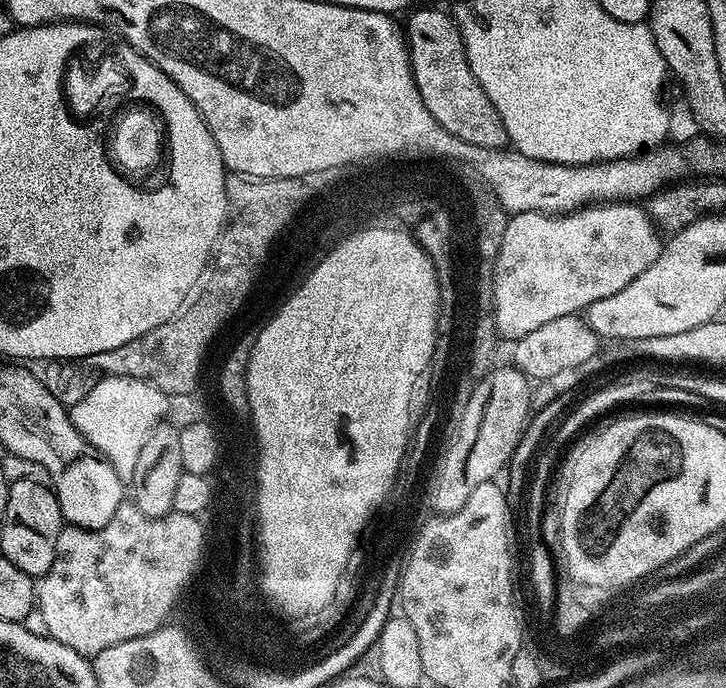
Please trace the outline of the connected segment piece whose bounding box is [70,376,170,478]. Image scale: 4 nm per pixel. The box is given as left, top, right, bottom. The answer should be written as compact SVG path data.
M104 376L97 379L94 390L82 398L82 402L71 405L70 415L74 426L106 457L122 478L131 477L134 462L142 454L146 438L165 419L169 397L154 385L129 376Z

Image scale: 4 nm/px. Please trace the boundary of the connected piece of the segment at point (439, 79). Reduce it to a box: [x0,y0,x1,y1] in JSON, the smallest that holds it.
[406,8,510,148]

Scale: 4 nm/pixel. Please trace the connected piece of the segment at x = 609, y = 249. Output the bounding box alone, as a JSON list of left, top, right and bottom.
[494,202,662,342]

